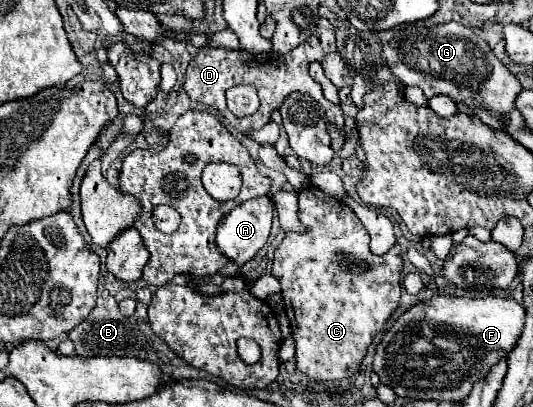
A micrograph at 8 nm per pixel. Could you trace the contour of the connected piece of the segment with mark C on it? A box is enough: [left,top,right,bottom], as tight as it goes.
[272,187,402,381]

